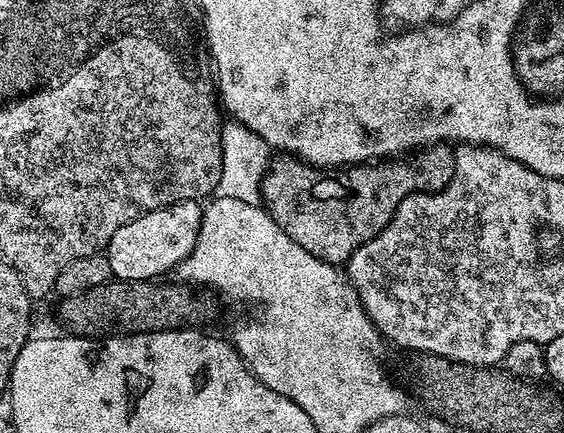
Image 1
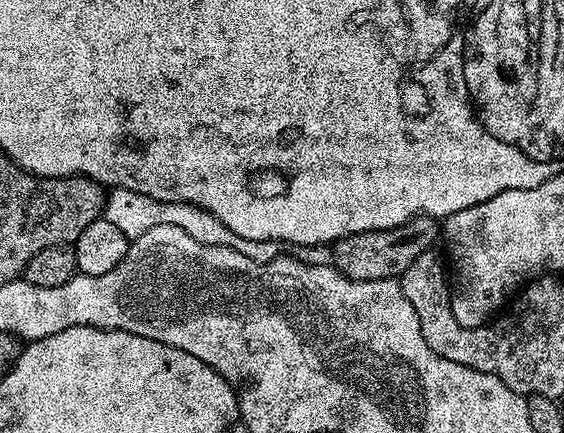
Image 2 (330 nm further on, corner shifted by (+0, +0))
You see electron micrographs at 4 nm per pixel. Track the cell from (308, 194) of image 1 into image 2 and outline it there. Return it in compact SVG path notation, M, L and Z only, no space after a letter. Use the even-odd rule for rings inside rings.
M415 216L406 222L402 222L393 228L386 230L370 230L362 234L350 234L343 236L336 241L332 248L332 264L343 276L348 276L351 280L395 280L402 273L414 266L414 258L418 258L422 253L429 251L433 247L432 243L437 243L441 235L442 228L435 216Z

